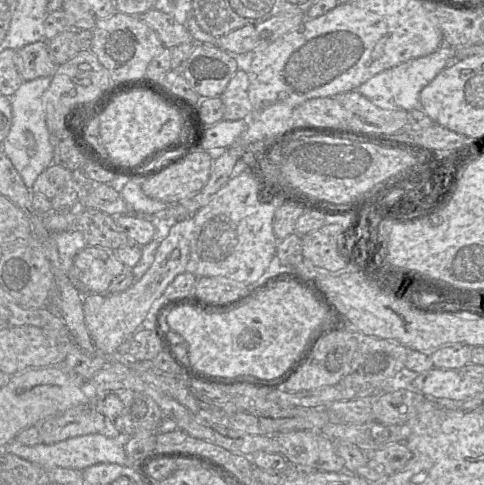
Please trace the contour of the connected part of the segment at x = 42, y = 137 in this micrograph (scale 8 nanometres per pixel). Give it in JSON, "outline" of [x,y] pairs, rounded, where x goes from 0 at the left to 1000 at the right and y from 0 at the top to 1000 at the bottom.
{"outline":[[[105,157],[48,167],[21,200],[25,249],[2,307],[62,392],[76,365],[110,336],[112,289],[99,270],[91,235],[91,194],[103,169]]]}

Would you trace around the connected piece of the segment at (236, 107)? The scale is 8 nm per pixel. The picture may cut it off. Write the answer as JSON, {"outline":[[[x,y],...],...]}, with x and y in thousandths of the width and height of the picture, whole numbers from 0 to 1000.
{"outline":[[[490,144],[455,196],[463,219],[461,247],[502,247],[519,229],[512,200],[514,163],[508,148]]]}

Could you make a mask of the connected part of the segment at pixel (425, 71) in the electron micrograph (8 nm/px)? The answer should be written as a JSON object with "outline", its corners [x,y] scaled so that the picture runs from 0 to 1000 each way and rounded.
{"outline":[[[913,91],[893,111],[839,126],[789,146],[748,173],[738,188],[789,225],[849,229],[868,223],[866,196],[872,184],[940,124],[944,124],[944,99]]]}

